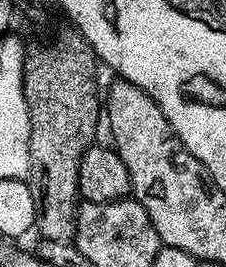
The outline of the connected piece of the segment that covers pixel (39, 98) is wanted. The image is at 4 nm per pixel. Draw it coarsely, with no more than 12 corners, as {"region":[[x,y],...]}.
{"region":[[96,57],[23,59],[35,229],[71,241],[96,144]]}

